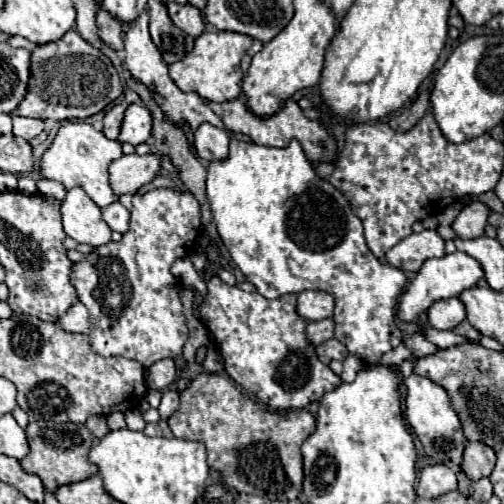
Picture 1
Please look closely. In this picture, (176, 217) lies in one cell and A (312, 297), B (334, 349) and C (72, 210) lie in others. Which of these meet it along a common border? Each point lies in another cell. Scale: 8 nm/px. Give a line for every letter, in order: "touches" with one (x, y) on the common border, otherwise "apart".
A: apart
B: apart
C: touches (103, 244)

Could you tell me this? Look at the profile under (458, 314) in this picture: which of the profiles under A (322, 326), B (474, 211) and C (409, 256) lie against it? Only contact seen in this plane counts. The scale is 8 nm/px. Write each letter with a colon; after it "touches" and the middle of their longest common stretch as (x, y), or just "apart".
A: apart
B: apart
C: apart

